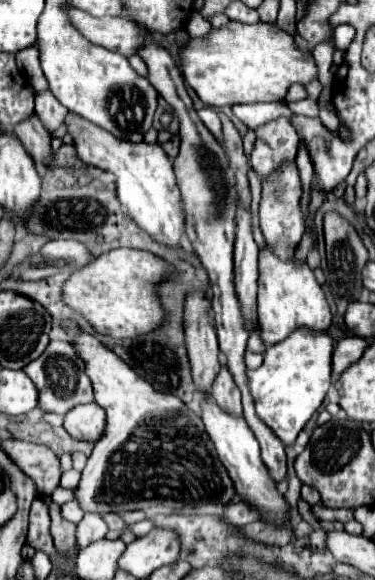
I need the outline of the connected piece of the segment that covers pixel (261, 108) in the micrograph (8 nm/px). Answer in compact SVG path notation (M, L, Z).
M286 102L239 104L232 107L235 117L239 117L249 129L263 125L265 121L273 121L285 113L285 117L291 117L291 111Z

